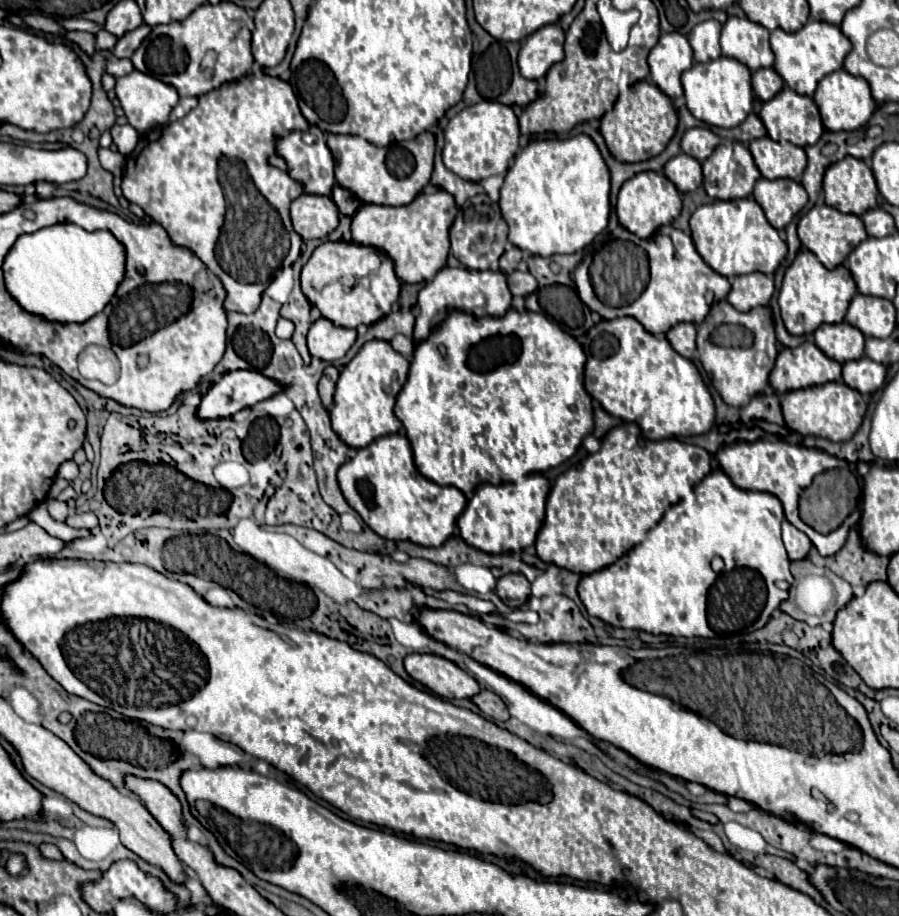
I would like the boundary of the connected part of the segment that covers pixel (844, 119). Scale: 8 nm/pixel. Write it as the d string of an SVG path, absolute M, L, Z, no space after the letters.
M836 70L836 72L824 76L818 82L814 100L816 100L816 106L820 108L820 116L824 120L824 128L832 130L832 132L842 132L842 130L844 132L852 132L852 130L864 128L868 124L874 108L876 108L866 80L864 78L856 78L856 76L852 76L852 74L844 72L844 70Z

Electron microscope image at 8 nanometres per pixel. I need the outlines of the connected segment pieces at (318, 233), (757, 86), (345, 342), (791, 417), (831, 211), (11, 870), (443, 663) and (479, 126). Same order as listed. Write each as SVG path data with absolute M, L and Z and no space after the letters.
M302 194L292 206L292 224L294 230L304 238L326 238L338 226L338 208L330 196Z
M760 68L752 72L752 92L758 100L768 102L784 88L784 80L774 68Z
M318 318L308 332L308 350L314 358L332 362L340 360L356 340L356 330L336 328L332 322Z
M828 382L822 386L810 386L802 390L792 390L780 396L784 422L790 430L802 434L802 436L820 436L828 438L832 442L844 442L854 436L854 432L860 428L864 414L866 414L866 400L860 392L848 388L840 382Z
M814 206L808 214L804 214L798 222L798 238L802 242L802 246L810 252L816 254L816 258L828 268L836 268L840 266L848 254L852 252L852 248L856 248L856 244L864 242L868 238L866 230L864 230L864 224L858 216L854 214L842 214L838 212L836 208L832 206Z
M12 854L8 858L8 874L10 876L24 876L28 872L28 866L26 864L26 858L24 856L18 856L18 854Z
M408 654L404 668L410 678L442 698L472 698L480 692L478 682L466 670L434 654Z
M482 100L458 112L448 122L444 136L446 136L446 144L442 150L444 166L450 172L458 174L462 180L470 180L470 182L480 182L494 174L506 174L510 160L514 158L520 146L518 144L520 130L514 110L506 104L492 100Z

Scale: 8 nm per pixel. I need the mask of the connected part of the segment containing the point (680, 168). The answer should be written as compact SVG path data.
M680 152L666 162L664 176L676 186L678 192L692 192L702 184L702 166L696 158Z

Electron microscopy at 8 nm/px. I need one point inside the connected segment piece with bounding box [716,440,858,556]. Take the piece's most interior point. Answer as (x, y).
(774, 466)

